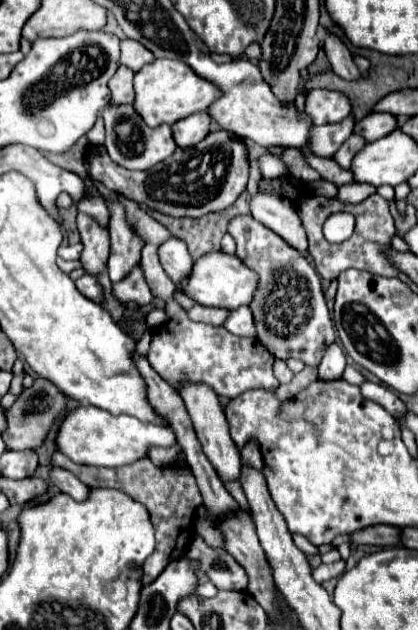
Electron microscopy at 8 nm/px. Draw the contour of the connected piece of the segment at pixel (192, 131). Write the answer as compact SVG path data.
M197 112L175 122L171 130L173 130L173 138L177 146L189 148L201 142L201 138L209 134L209 124L211 124L211 116L207 112Z

